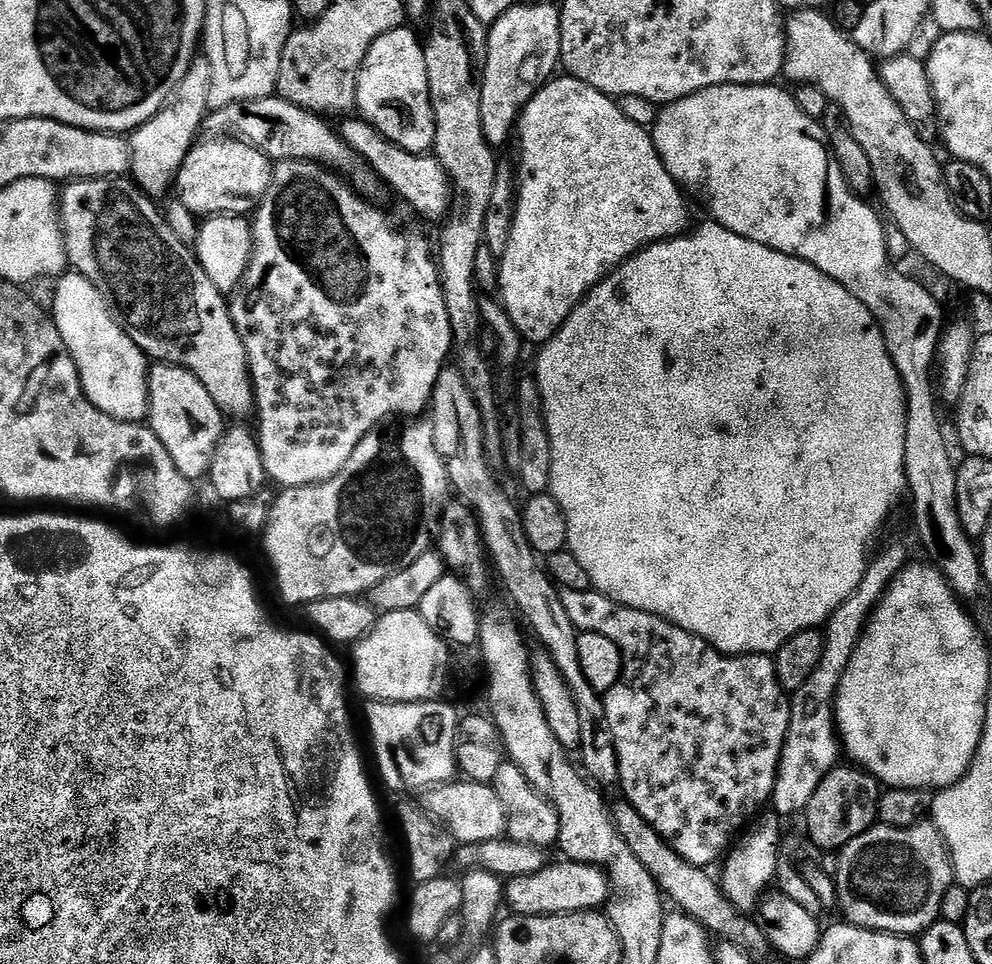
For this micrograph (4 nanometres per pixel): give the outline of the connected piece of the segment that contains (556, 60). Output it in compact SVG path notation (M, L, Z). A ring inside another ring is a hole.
M554 3L514 6L488 28L488 53L482 78L482 134L494 150L513 139L520 114L560 64L560 10Z

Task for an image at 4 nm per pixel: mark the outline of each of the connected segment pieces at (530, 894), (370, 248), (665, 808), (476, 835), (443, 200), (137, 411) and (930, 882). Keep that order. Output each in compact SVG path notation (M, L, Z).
M561 859L559 863L560 864L549 863L542 870L538 870L538 874L526 874L522 878L513 878L513 880L507 881L506 887L504 889L504 899L506 901L507 907L512 907L511 911L518 916L565 916L571 912L590 912L593 910L600 910L603 909L605 905L607 905L610 889L608 886L607 875L605 875L601 869L595 868L593 864L579 864L573 860Z
M281 160L272 169L272 187L259 201L252 225L252 260L244 275L244 284L260 284L251 292L241 287L231 297L232 321L248 351L248 370L252 374L252 389L256 392L255 411L260 412L260 453L264 459L264 471L269 481L277 480L281 489L301 488L307 484L325 484L335 478L350 462L358 442L368 432L377 431L387 416L416 416L432 402L432 391L438 382L438 374L449 363L452 352L450 314L446 314L446 298L440 285L440 269L437 261L428 253L424 240L407 240L400 232L388 228L388 224L375 212L373 205L356 195L337 173L311 164L308 160Z
M595 590L564 592L562 599L566 606L566 614L570 614L570 622L576 628L577 633L589 632L610 638L610 642L618 646L624 659L624 672L620 675L620 680L610 691L603 693L606 718L618 754L618 770L620 771L618 788L624 791L623 799L632 804L634 810L638 810L638 814L642 814L642 818L646 818L646 822L650 822L650 826L658 830L660 837L678 855L686 858L686 862L707 869L708 864L714 863L721 855L720 860L733 847L734 838L739 837L761 815L763 804L767 805L772 799L780 755L784 749L792 713L791 703L786 699L785 690L778 682L775 659L771 655L725 656L713 644L706 643L701 636L693 636L691 632L682 630L678 625L664 620L661 616L634 610L625 604L615 604L610 597L603 596L601 592Z
M461 779L460 784L456 783L438 784L435 788L427 789L423 793L423 811L439 824L443 824L444 829L460 844L477 844L501 839L505 835L508 819L495 787L492 784L479 784L465 779Z
M348 118L341 124L344 125L339 125L338 131L342 139L374 169L381 181L387 187L389 184L418 215L429 216L432 220L449 215L448 203L451 202L452 196L454 200L454 189L435 155L415 156L412 152L394 146L379 130L362 118Z
M68 270L55 281L55 284L56 297L52 300L52 308L50 304L50 315L52 321L58 326L58 334L62 334L66 342L68 354L78 370L86 398L90 398L90 402L98 406L102 414L115 420L124 420L128 424L147 421L149 357L145 356L144 351L130 339L112 309L109 308L103 294L85 276L81 276L75 270Z
M932 822L913 828L871 828L846 845L839 858L836 904L844 911L843 919L875 932L919 937L936 923L943 898L954 884L952 858L942 834Z

